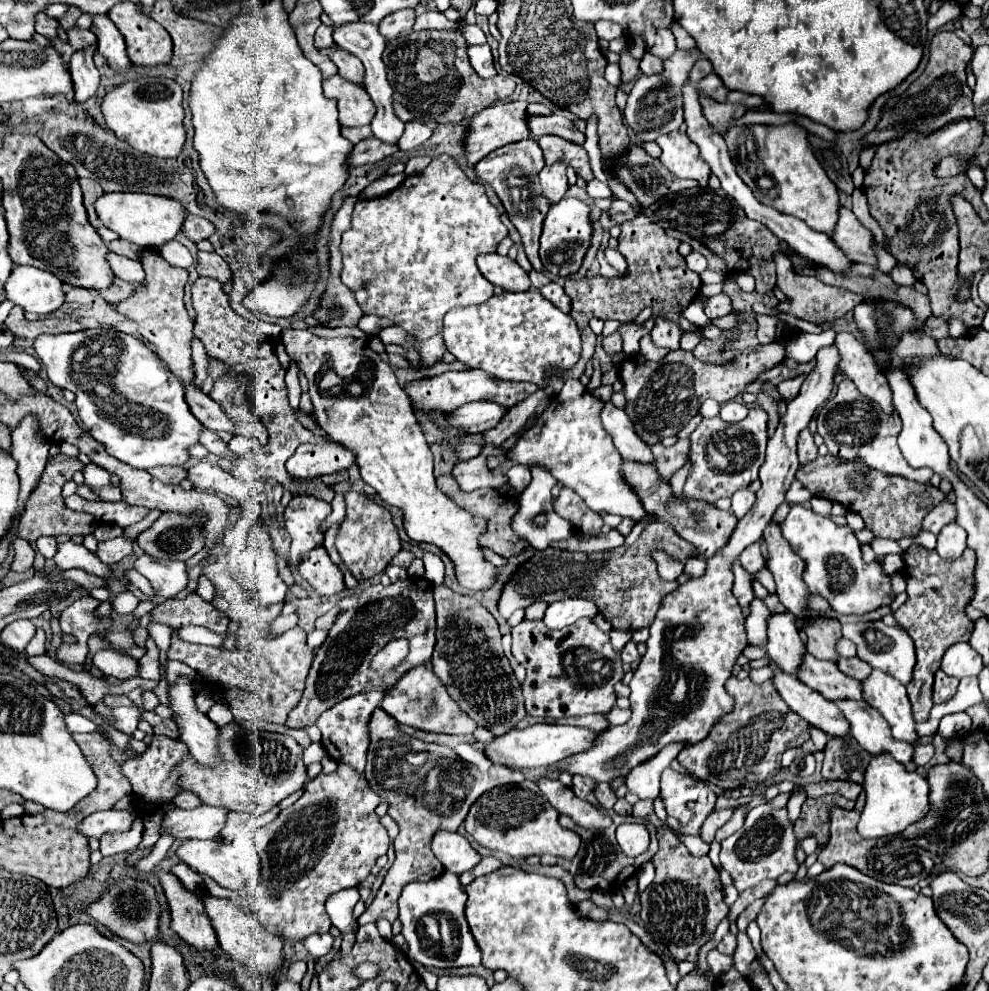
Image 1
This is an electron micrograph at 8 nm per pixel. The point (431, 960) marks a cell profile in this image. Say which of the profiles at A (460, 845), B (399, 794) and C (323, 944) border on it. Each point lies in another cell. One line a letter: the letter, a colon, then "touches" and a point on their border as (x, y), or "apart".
A: touches (451, 872)
B: touches (418, 880)
C: apart

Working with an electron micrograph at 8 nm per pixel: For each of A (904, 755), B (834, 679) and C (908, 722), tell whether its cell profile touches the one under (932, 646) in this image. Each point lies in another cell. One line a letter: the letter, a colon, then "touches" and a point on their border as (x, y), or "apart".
A: apart
B: apart
C: touches (910, 703)

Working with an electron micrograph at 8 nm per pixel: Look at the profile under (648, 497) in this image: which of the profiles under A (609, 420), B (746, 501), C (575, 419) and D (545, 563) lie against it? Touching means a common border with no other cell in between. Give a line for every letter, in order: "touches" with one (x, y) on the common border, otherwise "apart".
A: touches (638, 462)
B: touches (734, 514)
C: touches (633, 487)
D: touches (678, 535)

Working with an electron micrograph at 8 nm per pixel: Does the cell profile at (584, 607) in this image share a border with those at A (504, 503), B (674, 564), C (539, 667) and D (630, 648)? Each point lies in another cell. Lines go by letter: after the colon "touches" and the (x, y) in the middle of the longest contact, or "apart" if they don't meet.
A: apart
B: apart
C: touches (565, 626)
D: apart

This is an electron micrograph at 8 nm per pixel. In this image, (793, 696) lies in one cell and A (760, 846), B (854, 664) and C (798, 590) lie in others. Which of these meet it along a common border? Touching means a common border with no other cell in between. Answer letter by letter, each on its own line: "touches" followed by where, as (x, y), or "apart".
A: apart
B: apart
C: apart

